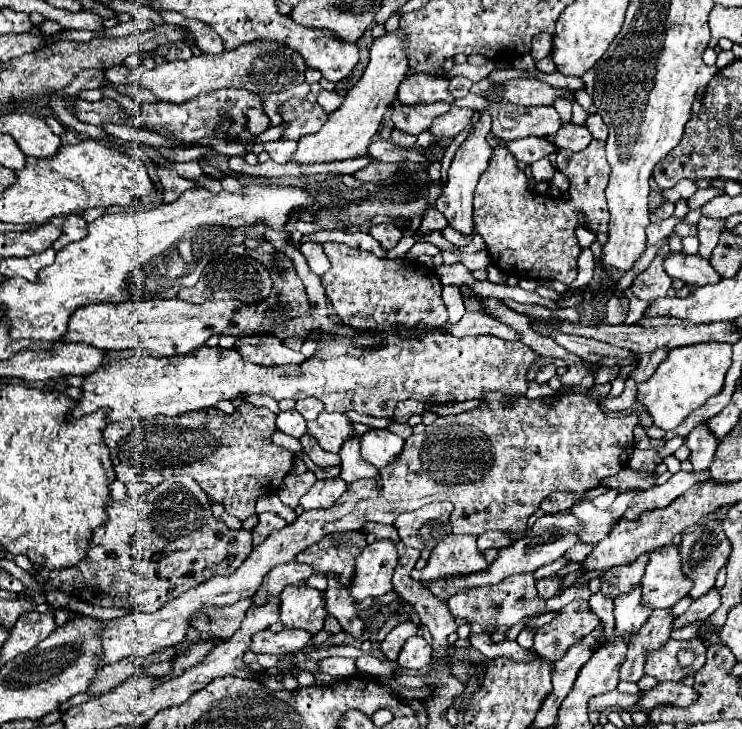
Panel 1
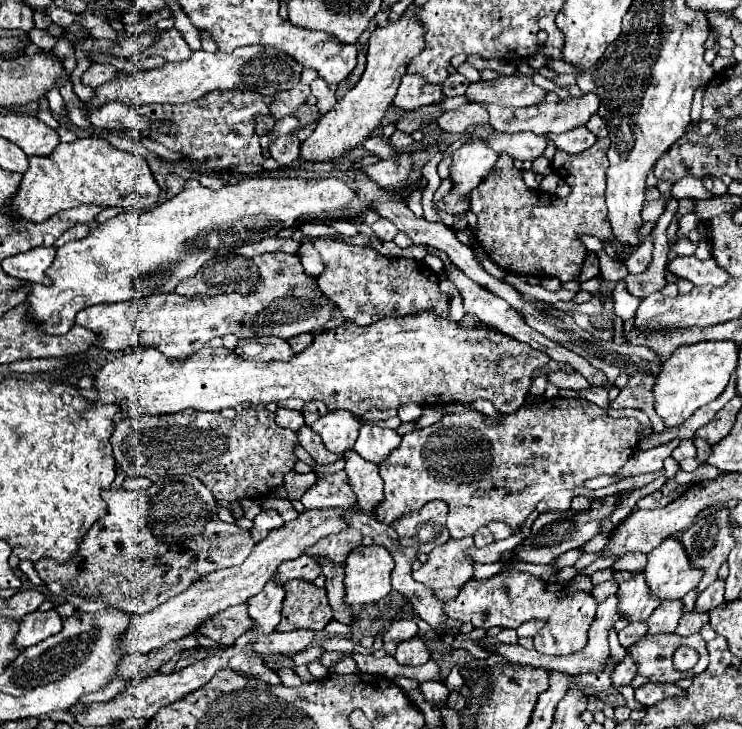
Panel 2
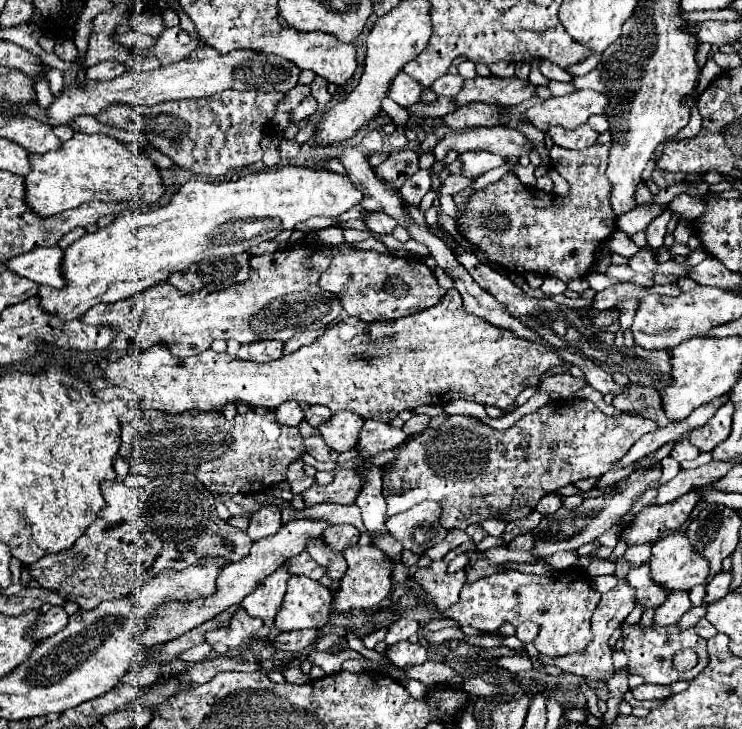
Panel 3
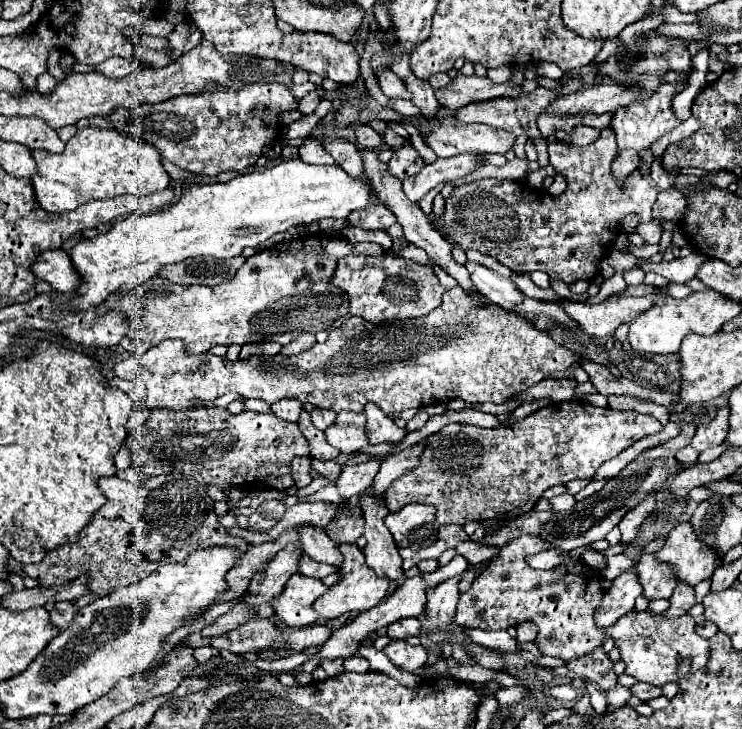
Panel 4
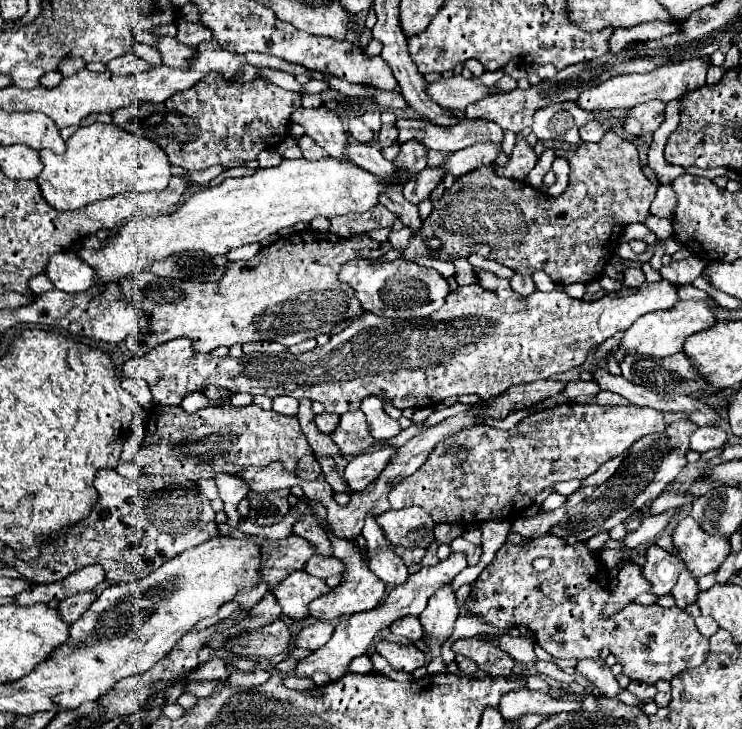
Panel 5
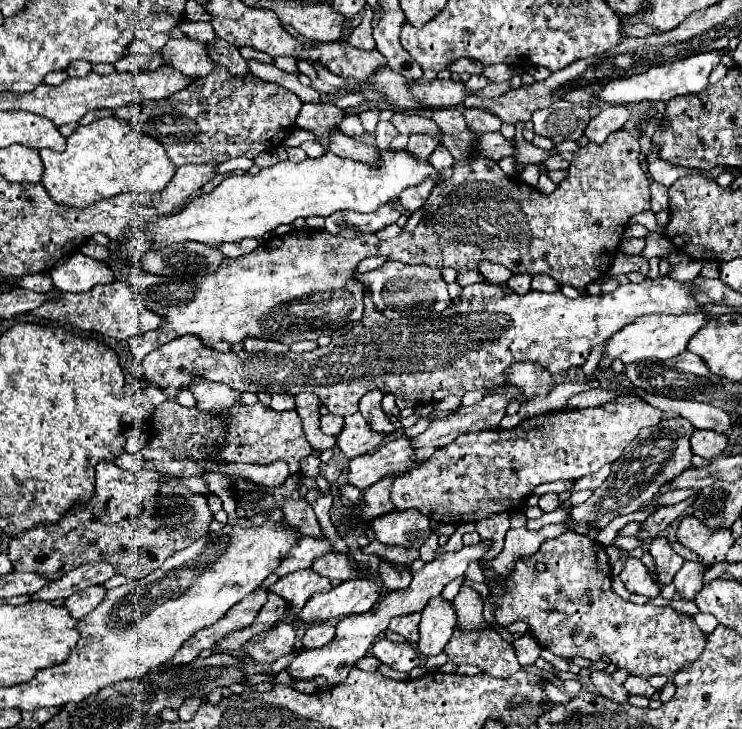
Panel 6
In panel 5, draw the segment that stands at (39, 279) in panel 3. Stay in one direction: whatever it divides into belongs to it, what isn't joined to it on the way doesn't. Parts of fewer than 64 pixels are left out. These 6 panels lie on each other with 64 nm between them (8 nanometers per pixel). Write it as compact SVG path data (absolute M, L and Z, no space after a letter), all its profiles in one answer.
M74 252L52 254L44 268L44 274L50 278L54 288L68 294L84 292L96 282L94 270L88 264L84 264Z

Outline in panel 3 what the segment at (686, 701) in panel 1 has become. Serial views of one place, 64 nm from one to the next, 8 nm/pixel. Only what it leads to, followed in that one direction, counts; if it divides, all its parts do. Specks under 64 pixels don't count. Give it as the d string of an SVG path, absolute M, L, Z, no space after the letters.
M642 684L632 690L636 700L664 700L670 696L668 686L658 686L658 684Z

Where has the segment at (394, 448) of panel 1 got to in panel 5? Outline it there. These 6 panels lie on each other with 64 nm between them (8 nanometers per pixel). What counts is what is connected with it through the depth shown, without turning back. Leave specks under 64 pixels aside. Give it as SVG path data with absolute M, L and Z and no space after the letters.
M370 396L368 400L364 400L364 404L360 406L360 410L366 414L370 434L372 434L372 438L374 438L376 442L380 442L380 440L390 440L390 438L394 438L394 436L400 434L400 430L402 430L400 424L398 424L396 420L392 420L392 418L384 412L380 400L376 400L376 398Z

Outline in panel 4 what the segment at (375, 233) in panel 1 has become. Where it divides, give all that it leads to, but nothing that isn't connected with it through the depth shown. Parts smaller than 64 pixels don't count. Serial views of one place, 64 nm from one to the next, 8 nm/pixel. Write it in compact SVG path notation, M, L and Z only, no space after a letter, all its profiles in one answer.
M368 206L360 208L360 212L352 212L348 220L352 226L360 226L364 230L388 230L396 222L396 216L386 206Z

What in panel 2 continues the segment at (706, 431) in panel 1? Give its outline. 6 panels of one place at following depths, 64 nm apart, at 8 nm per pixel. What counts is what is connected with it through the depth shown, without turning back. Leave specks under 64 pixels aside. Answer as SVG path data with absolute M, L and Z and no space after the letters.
M692 438L692 442L694 442L694 446L696 446L696 460L700 460L700 462L706 462L708 460L708 456L712 454L712 446L704 440L704 438Z

